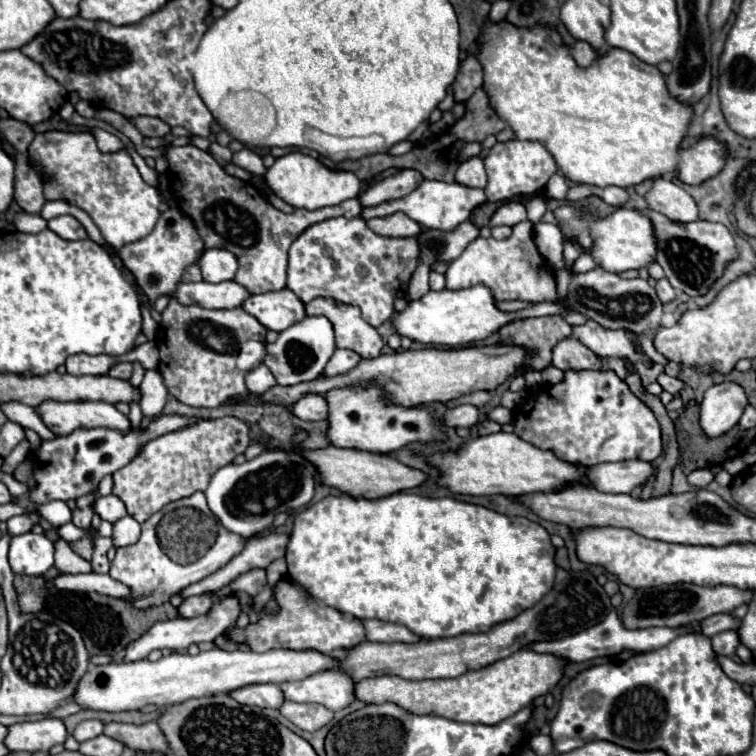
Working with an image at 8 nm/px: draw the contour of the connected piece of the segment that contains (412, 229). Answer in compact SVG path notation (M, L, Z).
M402 212L384 216L384 218L372 218L372 220L366 220L366 224L376 234L390 236L390 238L394 238L394 236L416 236L422 232L422 228Z

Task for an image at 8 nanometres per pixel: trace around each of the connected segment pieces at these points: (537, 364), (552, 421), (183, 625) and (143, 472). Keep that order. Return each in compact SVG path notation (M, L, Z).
M546 316L546 318L526 318L520 322L506 324L498 332L504 344L520 344L534 350L534 356L528 360L528 368L544 370L550 366L552 348L566 338L572 338L572 326L564 316Z
M566 372L564 380L556 386L542 386L538 392L532 390L516 410L514 410L514 434L522 440L538 446L554 450L562 460L578 462L584 466L596 466L602 462L622 462L622 460L646 460L652 462L662 454L660 426L654 418L652 410L644 406L614 372Z
M232 594L228 598L224 598L220 604L216 604L216 608L212 608L212 612L208 616L198 616L192 620L184 620L184 618L174 618L174 620L166 620L160 624L154 624L148 632L144 632L144 636L140 636L138 640L128 644L126 650L126 662L136 662L136 660L144 660L148 658L148 654L152 650L186 650L190 644L200 644L200 642L212 642L216 636L220 636L228 626L236 624L240 614L240 604L238 598Z
M232 416L202 420L192 428L164 434L160 436L160 440L152 440L152 444L146 444L144 450L128 466L114 472L112 494L116 494L126 504L126 510L134 520L146 522L168 502L186 498L198 490L206 490L210 478L220 468L228 466L238 454L242 454L248 444L250 438L246 422Z

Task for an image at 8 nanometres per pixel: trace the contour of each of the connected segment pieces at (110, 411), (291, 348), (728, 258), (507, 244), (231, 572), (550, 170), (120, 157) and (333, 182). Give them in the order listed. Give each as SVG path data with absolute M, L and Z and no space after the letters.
M44 400L38 404L36 414L42 418L42 422L54 432L54 434L68 434L80 426L84 428L116 428L120 432L126 432L130 428L130 420L120 414L114 404L108 402L58 402L58 400Z
M306 316L300 324L294 324L292 328L278 334L278 340L274 344L266 344L266 358L264 364L272 370L280 386L294 386L300 382L308 382L320 376L326 362L334 354L334 328L328 318L324 316Z
M642 210L656 228L658 240L658 254L656 262L664 268L666 278L674 286L674 290L688 294L690 298L704 296L712 284L722 278L726 266L738 258L738 248L734 242L732 232L718 222L698 220L696 224L676 224L666 216L660 216L654 210Z
M524 220L512 228L512 236L506 240L496 238L482 238L478 236L474 242L468 244L468 248L458 256L446 276L446 288L448 290L462 290L476 284L484 284L492 288L492 294L496 300L526 300L526 302L554 302L570 310L570 302L564 298L558 298L558 284L554 278L554 272L550 272L548 266L544 266L544 258L538 254L534 240L532 240L532 222Z
M268 534L262 538L248 540L244 552L234 556L224 568L216 570L214 574L206 576L198 584L186 586L182 592L178 592L182 598L194 596L194 594L206 594L206 592L218 592L224 586L228 586L232 580L236 580L240 574L246 574L254 568L266 568L272 560L282 558L286 552L288 534Z
M510 140L510 142L496 142L496 146L490 150L490 154L484 160L486 172L488 172L488 184L484 188L490 202L508 200L512 196L520 194L540 194L552 174L558 172L558 166L552 158L552 154L540 144L540 142L528 142L528 140Z
M44 132L36 134L28 146L28 154L54 176L52 180L44 180L46 200L56 200L58 196L74 202L94 220L106 242L116 250L142 240L156 226L162 196L142 180L128 152L102 154L90 132Z
M288 152L276 158L276 162L268 168L264 180L274 190L276 196L280 196L284 202L288 202L294 208L304 208L304 210L316 210L316 208L340 204L352 196L358 196L362 188L362 182L354 172L344 172L344 170L334 172L322 166L316 158L302 152Z

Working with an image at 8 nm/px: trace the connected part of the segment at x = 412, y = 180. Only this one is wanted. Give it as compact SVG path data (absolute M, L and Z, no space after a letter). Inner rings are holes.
M400 170L394 176L388 176L386 180L370 186L360 198L362 208L364 206L376 206L388 200L398 200L408 196L412 190L416 190L420 186L420 182L424 180L424 176L416 170Z

